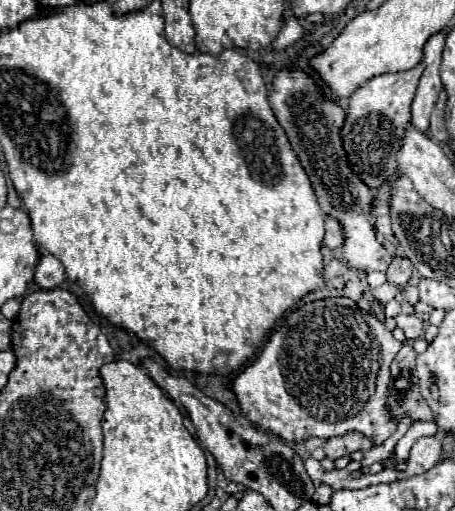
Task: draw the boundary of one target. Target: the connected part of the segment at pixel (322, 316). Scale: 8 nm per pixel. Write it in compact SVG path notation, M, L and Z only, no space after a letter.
M349 298L309 302L291 312L285 324L273 332L261 356L233 380L233 392L237 394L243 414L253 424L271 430L285 442L305 442L311 436L333 438L357 430L373 438L375 444L383 444L397 428L397 422L385 408L385 392L389 384L389 364L401 346L391 330L373 314L357 308Z

